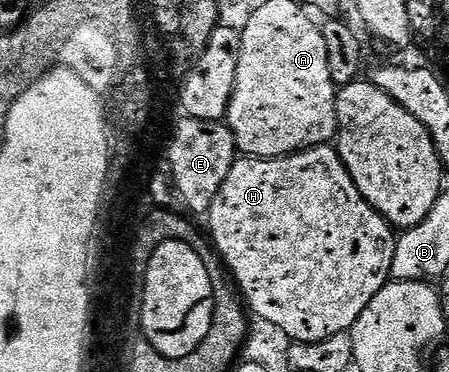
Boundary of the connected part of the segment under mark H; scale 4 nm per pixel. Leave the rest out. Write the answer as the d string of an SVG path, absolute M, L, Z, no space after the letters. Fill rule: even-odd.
M332 145L312 147L309 151L297 151L295 155L283 155L281 159L237 158L214 201L212 210L206 216L206 222L212 226L212 239L216 242L216 247L220 250L225 265L232 270L232 275L236 278L237 285L235 284L235 286L238 288L247 310L255 318L265 318L271 324L277 325L283 333L297 343L322 342L335 335L351 332L358 317L362 317L366 305L370 305L372 298L390 281L392 262L396 252L397 232L392 224L386 222L358 191L358 185L352 180L339 150Z

